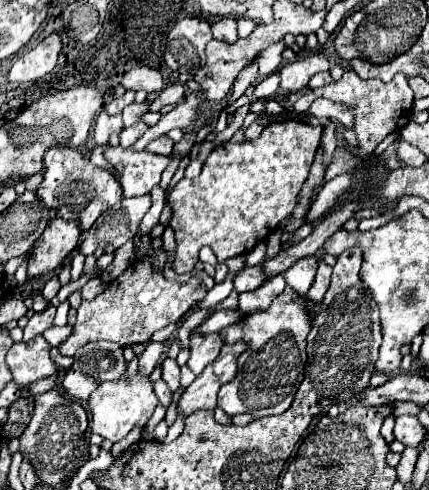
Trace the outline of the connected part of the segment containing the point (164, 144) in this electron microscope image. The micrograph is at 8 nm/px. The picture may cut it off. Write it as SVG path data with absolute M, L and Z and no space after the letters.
M160 136L160 138L152 140L146 146L146 150L152 152L152 154L166 154L166 156L170 156L172 154L172 146L174 146L174 142L168 136Z

